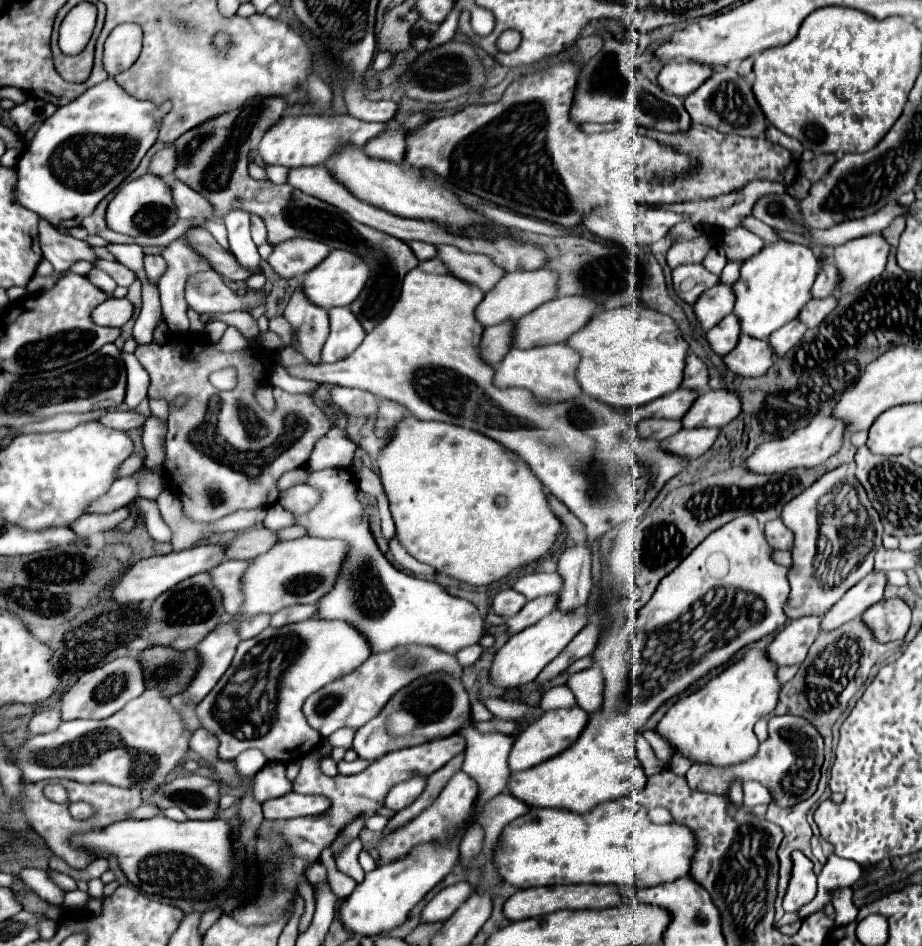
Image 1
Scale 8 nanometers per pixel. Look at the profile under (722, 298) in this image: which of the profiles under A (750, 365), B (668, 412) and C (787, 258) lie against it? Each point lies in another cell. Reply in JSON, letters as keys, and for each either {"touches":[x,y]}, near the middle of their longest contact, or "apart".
{"A":"apart","B":"apart","C":{"touches":[735,297]}}

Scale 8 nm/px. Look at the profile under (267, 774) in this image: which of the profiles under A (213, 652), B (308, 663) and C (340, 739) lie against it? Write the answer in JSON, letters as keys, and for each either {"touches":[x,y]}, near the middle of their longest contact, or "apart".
{"A":"apart","B":{"touches":[277,761]},"C":"apart"}

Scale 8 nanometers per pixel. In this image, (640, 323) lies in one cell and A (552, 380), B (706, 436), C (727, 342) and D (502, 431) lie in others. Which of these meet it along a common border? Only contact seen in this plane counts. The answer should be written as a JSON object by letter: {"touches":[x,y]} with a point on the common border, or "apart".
{"A":{"touches":[577,365]},"B":"apart","C":"apart","D":{"touches":[606,403]}}

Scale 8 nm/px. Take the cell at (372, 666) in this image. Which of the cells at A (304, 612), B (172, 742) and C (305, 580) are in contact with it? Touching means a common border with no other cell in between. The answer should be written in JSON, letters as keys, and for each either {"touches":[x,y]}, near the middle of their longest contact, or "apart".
{"A":"apart","B":"apart","C":"apart"}

